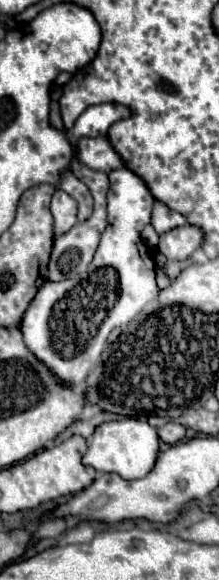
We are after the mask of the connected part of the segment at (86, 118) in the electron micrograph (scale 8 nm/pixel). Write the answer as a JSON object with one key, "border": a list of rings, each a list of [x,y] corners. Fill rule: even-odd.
{"border":[[[102,103],[88,107],[74,123],[72,129],[66,131],[66,137],[72,145],[78,143],[80,137],[100,137],[106,135],[110,125],[118,119],[128,119],[132,113],[128,107],[118,103]]]}

